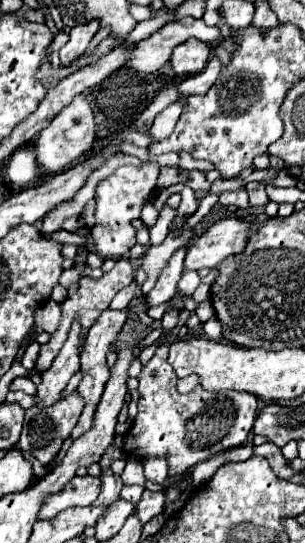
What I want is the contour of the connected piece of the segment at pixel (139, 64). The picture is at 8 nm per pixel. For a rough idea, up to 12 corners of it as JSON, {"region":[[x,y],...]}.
{"region":[[195,18],[169,22],[135,46],[125,66],[157,72],[171,50],[197,38],[221,40],[217,26]]}

